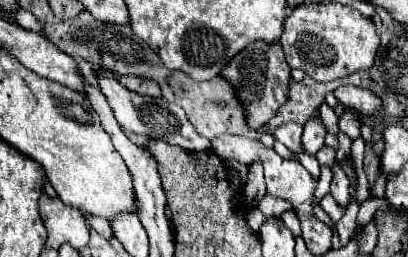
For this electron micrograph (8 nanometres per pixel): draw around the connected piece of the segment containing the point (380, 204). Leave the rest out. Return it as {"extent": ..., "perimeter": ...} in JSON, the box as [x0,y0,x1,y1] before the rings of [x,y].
{"extent":[357,197,389,225],"perimeter":[[[369,197],[369,199],[365,199],[365,201],[361,203],[357,223],[359,223],[359,225],[367,225],[367,223],[371,221],[371,217],[373,217],[379,209],[389,211],[389,203],[385,201],[385,197],[381,197],[381,199],[377,199],[377,197]]]}

